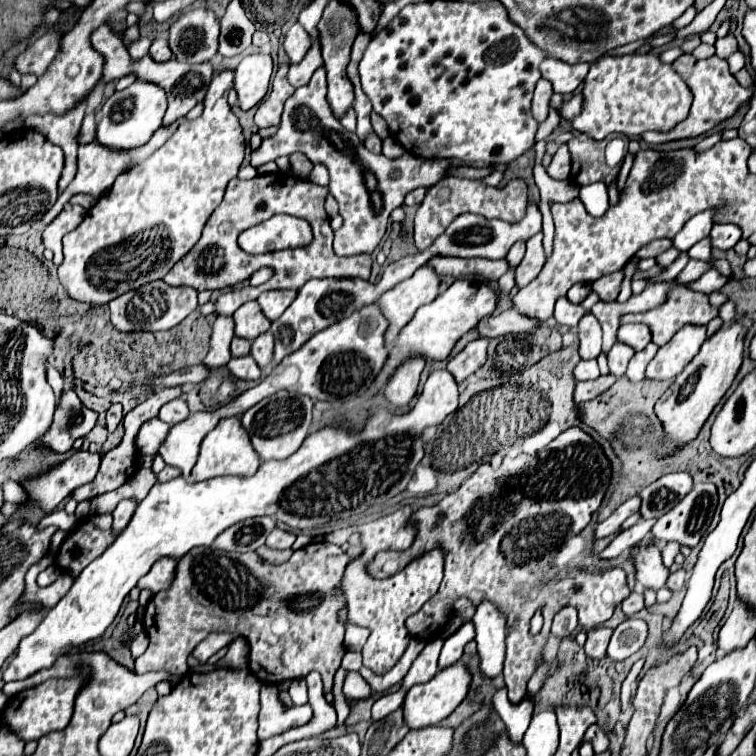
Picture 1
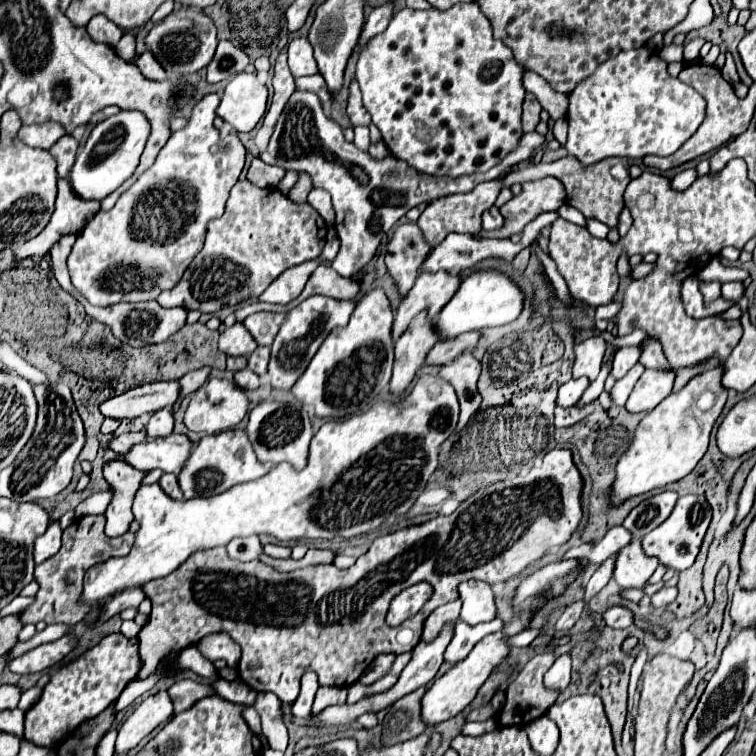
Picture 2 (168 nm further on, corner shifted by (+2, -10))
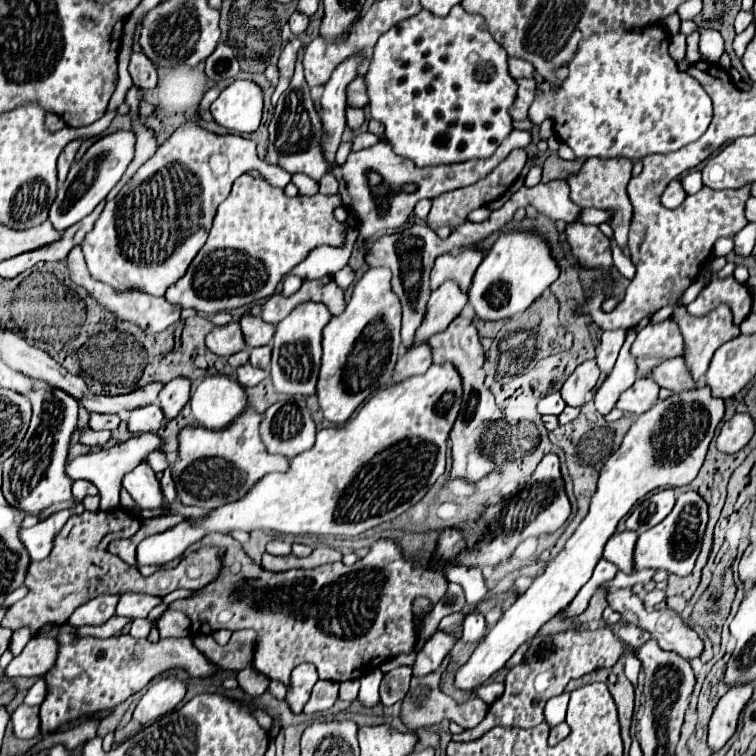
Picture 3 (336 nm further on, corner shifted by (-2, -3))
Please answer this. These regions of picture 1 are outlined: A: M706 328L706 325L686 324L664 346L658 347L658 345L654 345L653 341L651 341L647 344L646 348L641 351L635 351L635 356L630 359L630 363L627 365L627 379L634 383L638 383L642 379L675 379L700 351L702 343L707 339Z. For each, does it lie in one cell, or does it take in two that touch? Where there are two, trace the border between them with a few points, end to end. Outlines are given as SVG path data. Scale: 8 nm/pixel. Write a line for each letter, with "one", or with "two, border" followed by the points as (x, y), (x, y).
A: two, border (659, 347), (646, 365), (645, 378)

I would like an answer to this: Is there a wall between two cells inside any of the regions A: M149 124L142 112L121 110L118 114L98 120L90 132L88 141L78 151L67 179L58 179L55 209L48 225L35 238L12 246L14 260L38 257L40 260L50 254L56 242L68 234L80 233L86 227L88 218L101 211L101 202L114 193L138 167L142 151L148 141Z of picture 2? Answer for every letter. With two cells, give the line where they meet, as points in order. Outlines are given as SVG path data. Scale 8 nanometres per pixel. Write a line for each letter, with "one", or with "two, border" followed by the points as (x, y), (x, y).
A: two, border (68, 178), (69, 186), (79, 197), (84, 200), (97, 200), (100, 202)

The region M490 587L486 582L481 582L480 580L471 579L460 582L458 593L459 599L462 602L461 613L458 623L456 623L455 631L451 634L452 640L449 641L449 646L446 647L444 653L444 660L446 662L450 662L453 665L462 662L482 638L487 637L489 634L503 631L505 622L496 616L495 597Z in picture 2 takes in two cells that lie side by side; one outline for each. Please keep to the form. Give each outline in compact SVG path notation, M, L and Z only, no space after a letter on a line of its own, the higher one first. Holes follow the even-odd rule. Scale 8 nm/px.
M480 580L460 582L458 593L462 607L459 620L475 625L497 618L495 597L490 587Z
M494 618L490 622L475 625L458 620L455 631L451 634L452 640L449 641L449 646L446 647L444 660L453 665L462 662L482 638L503 631L504 623L500 618Z

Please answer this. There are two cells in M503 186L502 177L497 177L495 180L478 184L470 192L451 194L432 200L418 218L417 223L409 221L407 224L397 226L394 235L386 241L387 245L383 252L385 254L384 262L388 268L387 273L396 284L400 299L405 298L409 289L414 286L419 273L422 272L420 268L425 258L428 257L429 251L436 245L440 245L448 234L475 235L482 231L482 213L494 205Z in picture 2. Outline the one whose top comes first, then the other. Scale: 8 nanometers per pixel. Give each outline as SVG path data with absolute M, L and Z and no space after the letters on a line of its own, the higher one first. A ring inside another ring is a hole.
M497 177L495 180L478 184L478 186L475 186L470 192L451 194L429 202L417 220L417 225L420 227L425 241L427 241L429 246L436 247L436 245L440 245L442 241L444 241L444 238L446 238L448 234L475 235L481 232L483 229L481 223L482 213L494 205L503 186L502 177Z
M415 222L398 225L394 235L386 241L384 262L387 273L396 284L399 298L405 298L418 279L422 264L433 249L424 239Z

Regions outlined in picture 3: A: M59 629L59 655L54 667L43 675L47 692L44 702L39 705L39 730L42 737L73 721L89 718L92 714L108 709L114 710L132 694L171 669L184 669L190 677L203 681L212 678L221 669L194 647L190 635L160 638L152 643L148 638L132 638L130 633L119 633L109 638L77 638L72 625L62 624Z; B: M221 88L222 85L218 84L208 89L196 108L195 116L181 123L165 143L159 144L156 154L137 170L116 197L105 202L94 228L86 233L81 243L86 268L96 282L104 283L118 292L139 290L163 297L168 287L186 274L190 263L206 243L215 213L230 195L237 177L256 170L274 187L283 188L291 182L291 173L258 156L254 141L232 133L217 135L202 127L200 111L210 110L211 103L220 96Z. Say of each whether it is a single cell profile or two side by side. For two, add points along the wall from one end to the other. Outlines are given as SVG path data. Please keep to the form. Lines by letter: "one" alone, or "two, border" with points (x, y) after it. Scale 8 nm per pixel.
A: one
B: one

